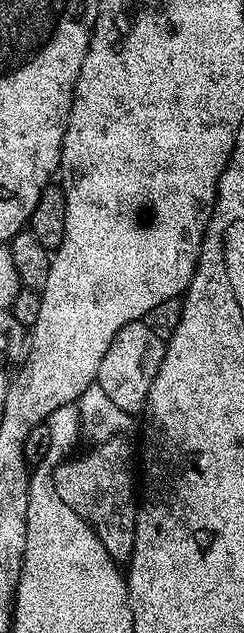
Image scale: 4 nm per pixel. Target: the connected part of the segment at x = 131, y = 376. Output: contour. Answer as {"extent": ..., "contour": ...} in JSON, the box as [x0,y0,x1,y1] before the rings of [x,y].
{"extent":[95,320,166,414],"contour":[[[136,320],[119,334],[115,334],[115,342],[107,346],[107,354],[103,354],[103,362],[99,362],[95,383],[101,387],[103,394],[119,406],[119,410],[127,410],[130,414],[141,414],[145,411],[145,403],[151,390],[151,382],[155,382],[155,374],[159,374],[159,366],[165,357],[166,341],[156,335],[143,320]]]}

